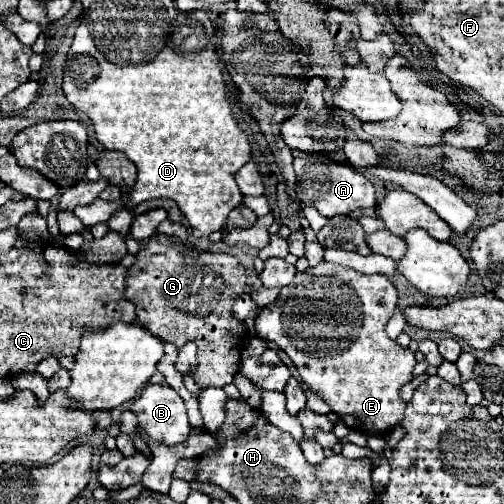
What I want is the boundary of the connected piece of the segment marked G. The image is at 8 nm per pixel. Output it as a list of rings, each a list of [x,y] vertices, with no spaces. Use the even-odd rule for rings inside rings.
[[[156,234],[150,240],[146,240],[150,246],[160,244],[162,248],[156,252],[144,252],[140,250],[136,256],[136,262],[128,268],[128,300],[136,304],[136,316],[138,322],[150,330],[154,336],[168,336],[178,348],[186,340],[194,340],[198,346],[198,358],[206,358],[208,366],[212,366],[212,376],[216,370],[216,376],[224,370],[224,386],[232,382],[234,374],[240,370],[240,352],[242,352],[242,320],[236,320],[232,314],[232,304],[240,294],[246,292],[246,270],[240,262],[236,262],[230,254],[214,254],[214,252],[196,252],[182,246],[180,238]]]

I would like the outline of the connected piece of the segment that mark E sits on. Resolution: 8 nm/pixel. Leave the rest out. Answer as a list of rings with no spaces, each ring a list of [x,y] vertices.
[[[320,262],[306,272],[298,272],[292,284],[280,290],[276,302],[264,308],[256,318],[256,334],[264,340],[276,342],[276,346],[290,356],[302,382],[312,392],[320,394],[348,428],[364,436],[386,436],[386,432],[404,422],[404,410],[408,404],[400,398],[400,388],[414,380],[412,370],[416,366],[414,352],[402,348],[386,334],[386,324],[392,318],[396,304],[398,290],[386,276],[366,276],[334,262]]]

